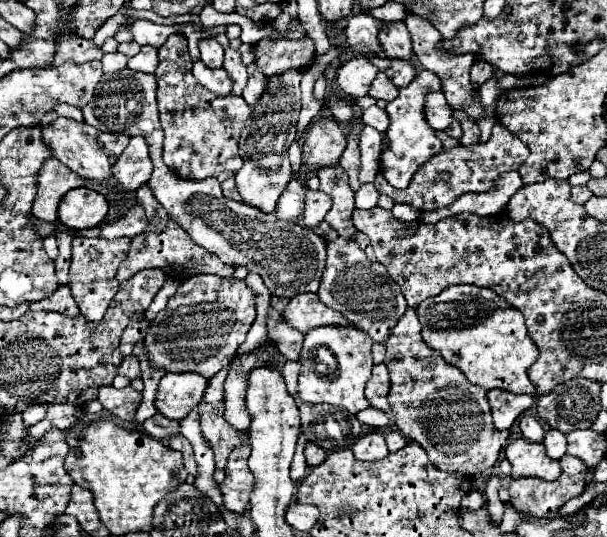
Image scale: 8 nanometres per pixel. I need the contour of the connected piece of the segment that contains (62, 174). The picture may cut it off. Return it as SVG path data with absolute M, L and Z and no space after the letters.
M49 157L41 169L39 169L39 181L37 181L37 195L33 201L33 215L43 221L55 221L53 215L57 215L57 205L61 197L73 189L81 187L83 179L73 173L67 165L57 161L55 157Z

